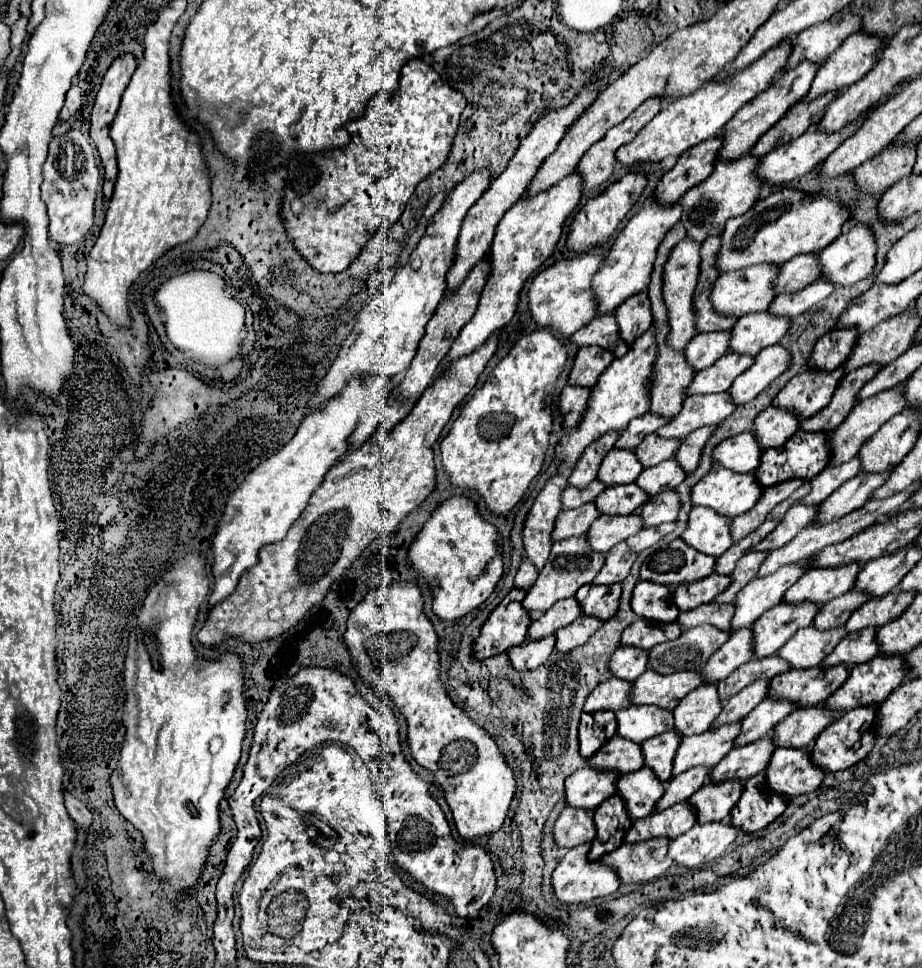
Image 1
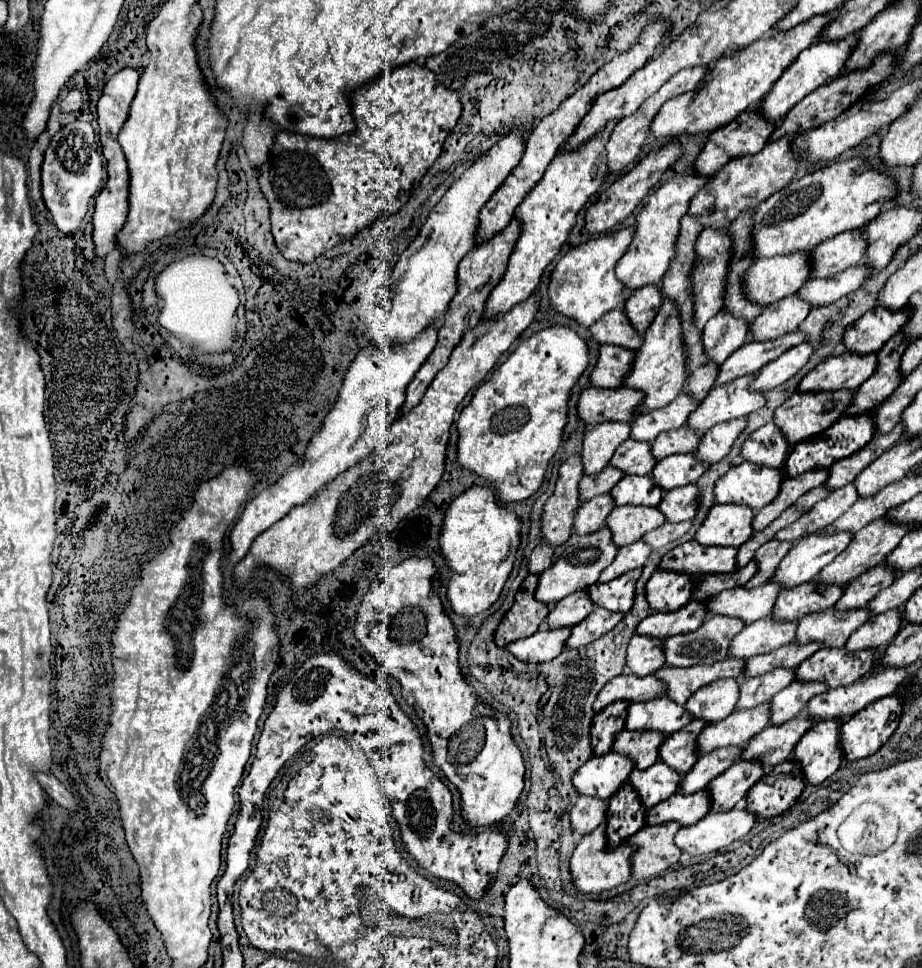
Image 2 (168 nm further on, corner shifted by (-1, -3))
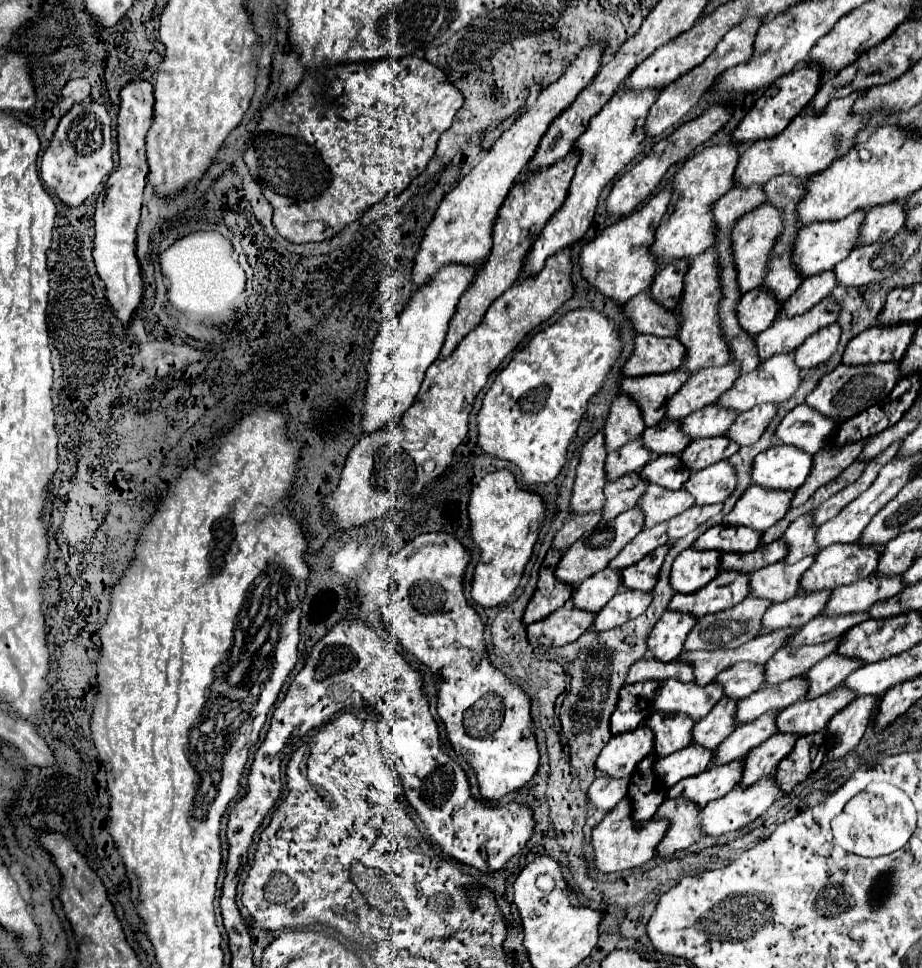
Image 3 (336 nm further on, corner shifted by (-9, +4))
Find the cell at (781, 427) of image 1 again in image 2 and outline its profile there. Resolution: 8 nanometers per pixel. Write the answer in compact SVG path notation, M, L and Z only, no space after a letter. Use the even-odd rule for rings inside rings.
M822 391L822 393L794 393L774 411L774 423L782 431L788 445L796 445L796 441L808 439L824 429L828 429L834 421L844 413L844 405L852 399L852 391Z

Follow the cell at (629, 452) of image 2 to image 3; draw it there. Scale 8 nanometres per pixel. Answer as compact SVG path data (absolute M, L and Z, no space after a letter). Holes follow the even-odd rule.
M664 418L660 424L646 428L642 440L652 454L662 456L662 454L680 454L692 438L682 430L682 420Z

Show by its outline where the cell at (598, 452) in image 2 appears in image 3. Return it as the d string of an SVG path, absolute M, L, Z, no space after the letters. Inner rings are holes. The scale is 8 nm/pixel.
M620 394L614 398L606 426L604 426L604 436L606 436L606 450L612 452L632 438L640 438L644 432L646 424L642 420L640 406L626 394Z

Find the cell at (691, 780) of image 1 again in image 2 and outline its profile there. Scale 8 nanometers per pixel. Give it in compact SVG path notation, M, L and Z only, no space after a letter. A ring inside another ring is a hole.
M740 747L738 749L718 749L716 753L708 753L696 761L696 765L682 777L678 793L690 795L706 789L706 785L724 773L734 761L740 757Z

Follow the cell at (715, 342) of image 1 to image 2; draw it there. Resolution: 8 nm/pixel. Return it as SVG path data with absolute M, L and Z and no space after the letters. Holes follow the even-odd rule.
M718 313L708 321L708 325L702 331L704 353L708 359L720 365L730 353L744 345L746 335L748 335L746 321L736 321L734 317Z

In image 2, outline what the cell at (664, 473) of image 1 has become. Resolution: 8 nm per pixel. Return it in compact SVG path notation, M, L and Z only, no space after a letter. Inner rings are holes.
M684 453L684 455L664 457L662 461L658 461L650 477L660 489L668 491L674 487L684 487L688 483L694 483L704 473L704 469L708 469L708 465L700 465L694 459L694 455Z

